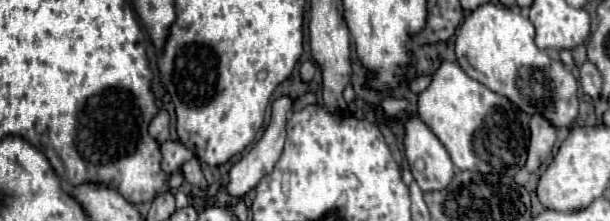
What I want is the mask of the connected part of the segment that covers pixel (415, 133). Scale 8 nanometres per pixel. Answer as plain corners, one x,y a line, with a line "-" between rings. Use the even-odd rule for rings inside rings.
410,118
404,130
404,150
410,172
422,192
446,188
456,174
456,166
452,164
442,142
420,118

